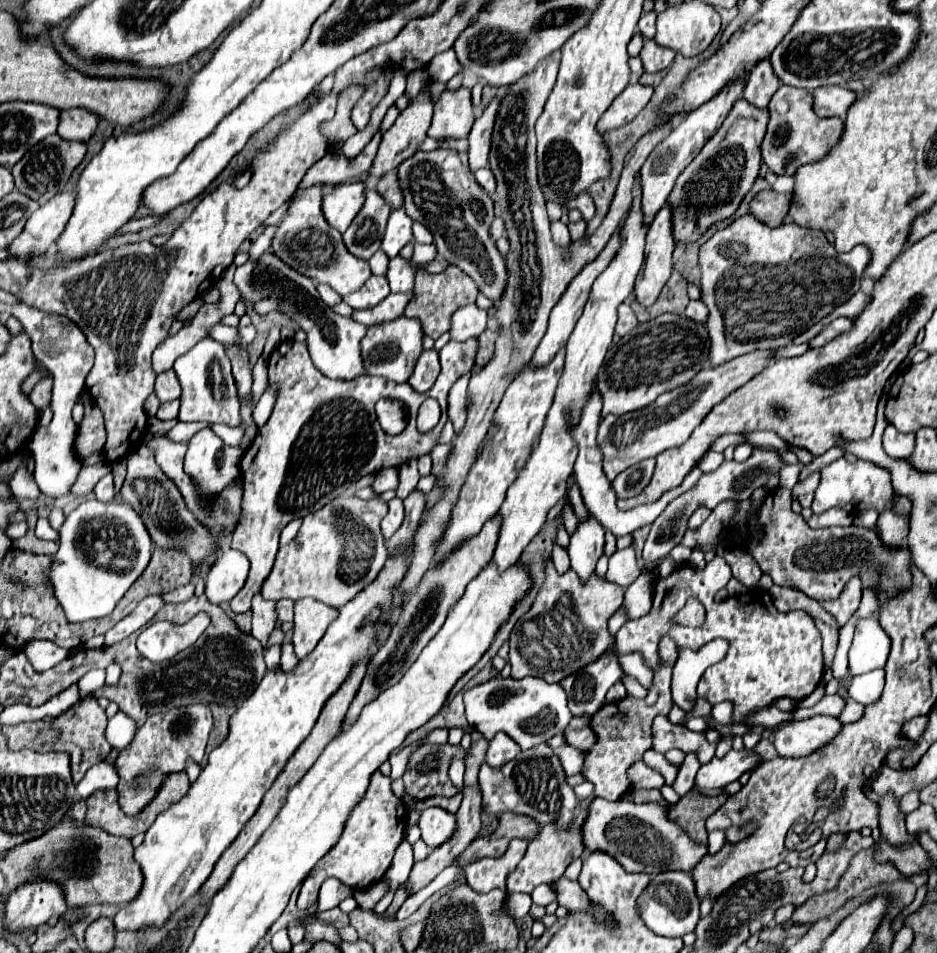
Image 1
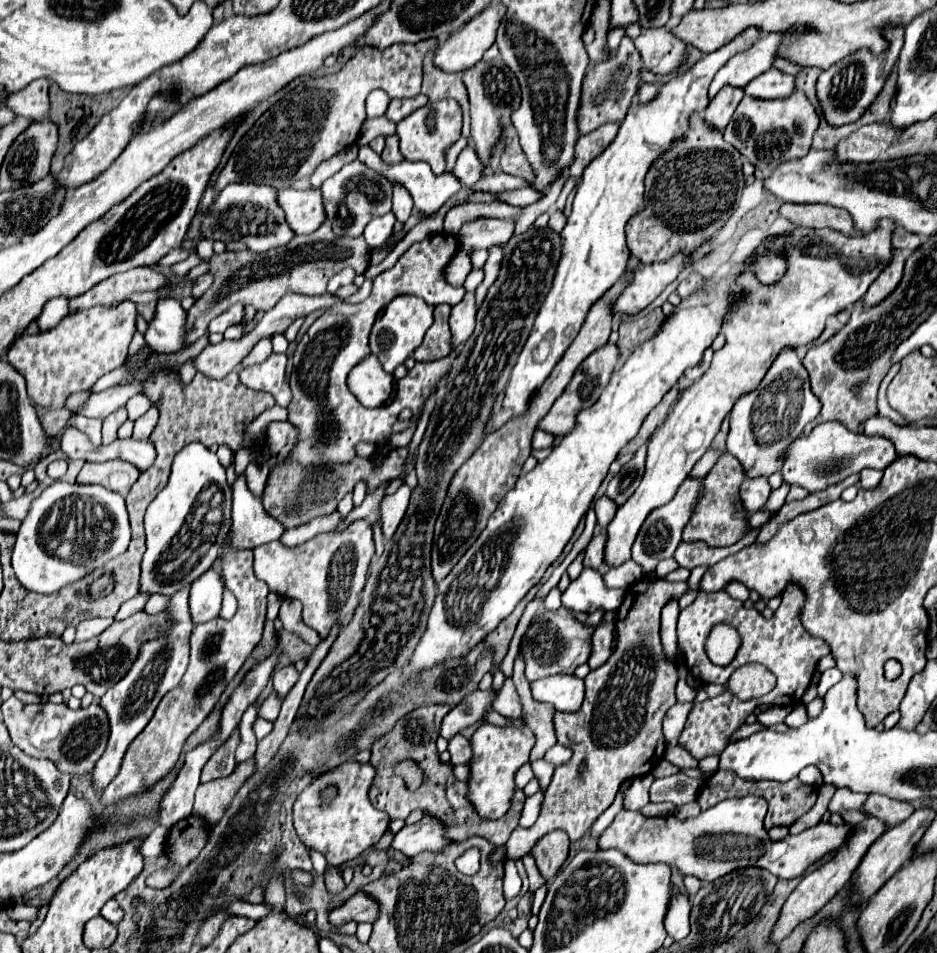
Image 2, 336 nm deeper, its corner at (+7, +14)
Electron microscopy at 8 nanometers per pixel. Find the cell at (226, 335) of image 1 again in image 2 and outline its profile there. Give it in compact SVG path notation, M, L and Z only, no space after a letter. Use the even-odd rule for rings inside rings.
M122 301L112 309L92 307L72 313L50 331L36 333L32 337L22 333L12 343L6 357L24 375L28 395L34 405L46 409L64 409L66 399L72 393L92 389L92 385L104 373L120 367L126 361L130 339L136 333L136 317L138 307L134 301Z

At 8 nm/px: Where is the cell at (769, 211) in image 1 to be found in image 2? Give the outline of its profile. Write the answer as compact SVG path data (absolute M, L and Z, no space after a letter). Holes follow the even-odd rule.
M782 203L780 217L792 221L792 225L812 229L836 229L844 235L854 235L854 225L848 211L832 205L804 205L804 203Z

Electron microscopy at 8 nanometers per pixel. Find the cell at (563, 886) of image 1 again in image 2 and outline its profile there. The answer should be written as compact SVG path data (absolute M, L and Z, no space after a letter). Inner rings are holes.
M424 813L422 819L414 825L404 825L396 835L390 847L402 851L408 857L414 857L422 851L442 851L454 841L446 837L446 827L440 819Z

